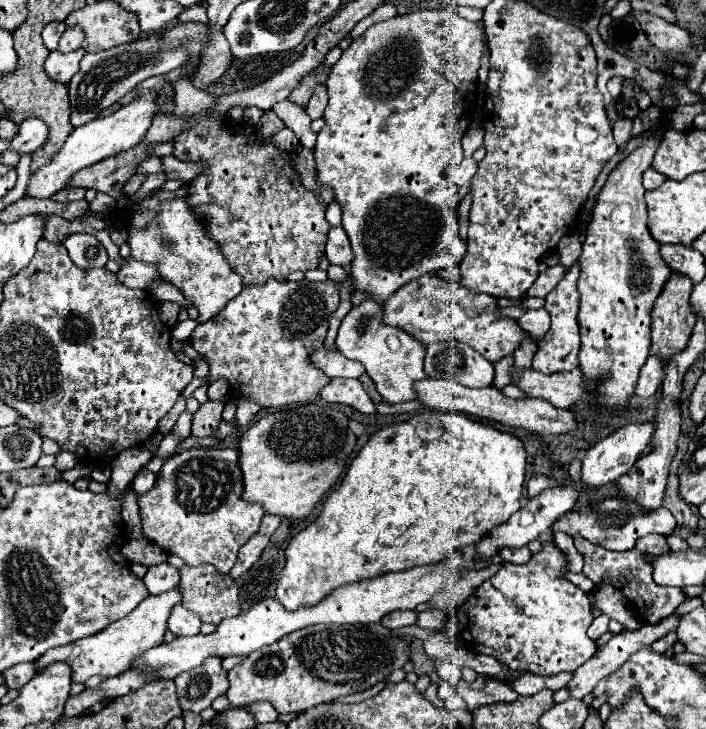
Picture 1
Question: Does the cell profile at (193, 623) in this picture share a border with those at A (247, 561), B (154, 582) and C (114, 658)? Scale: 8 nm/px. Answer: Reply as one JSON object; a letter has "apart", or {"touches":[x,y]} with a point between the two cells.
{"A":"apart","B":"apart","C":{"touches":[170,614]}}

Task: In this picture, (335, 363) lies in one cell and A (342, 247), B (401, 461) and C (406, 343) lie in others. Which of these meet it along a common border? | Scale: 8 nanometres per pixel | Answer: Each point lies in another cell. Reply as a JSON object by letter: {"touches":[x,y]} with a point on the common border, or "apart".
{"A":"apart","B":"apart","C":{"touches":[352,359]}}

